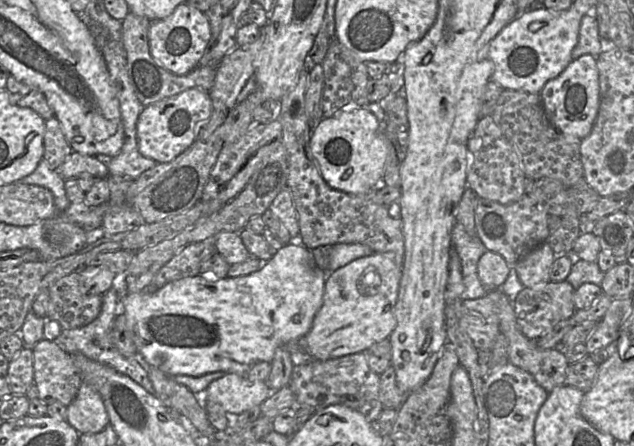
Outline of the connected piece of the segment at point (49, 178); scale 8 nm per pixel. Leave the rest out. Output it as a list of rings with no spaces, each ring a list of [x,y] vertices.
[[[43,158],[30,175],[18,182],[38,185],[50,190],[54,196],[55,206],[59,213],[63,213],[70,205],[70,201],[66,196],[65,181],[58,170],[50,168],[48,162]]]

